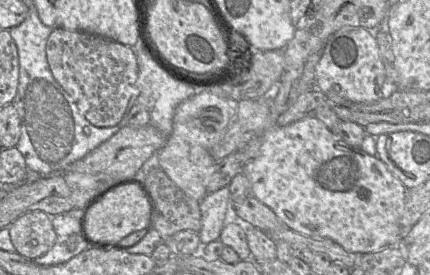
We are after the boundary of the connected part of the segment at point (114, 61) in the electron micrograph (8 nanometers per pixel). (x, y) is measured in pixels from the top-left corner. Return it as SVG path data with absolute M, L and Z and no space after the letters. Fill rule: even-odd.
M55 28L47 40L46 57L56 81L92 125L111 127L121 121L138 78L137 58L131 47L85 32Z

